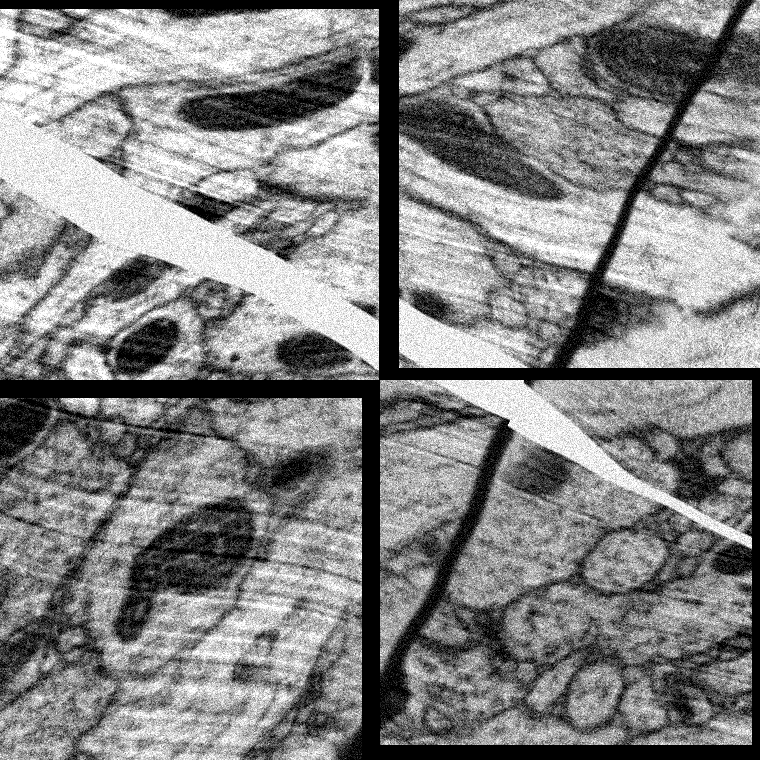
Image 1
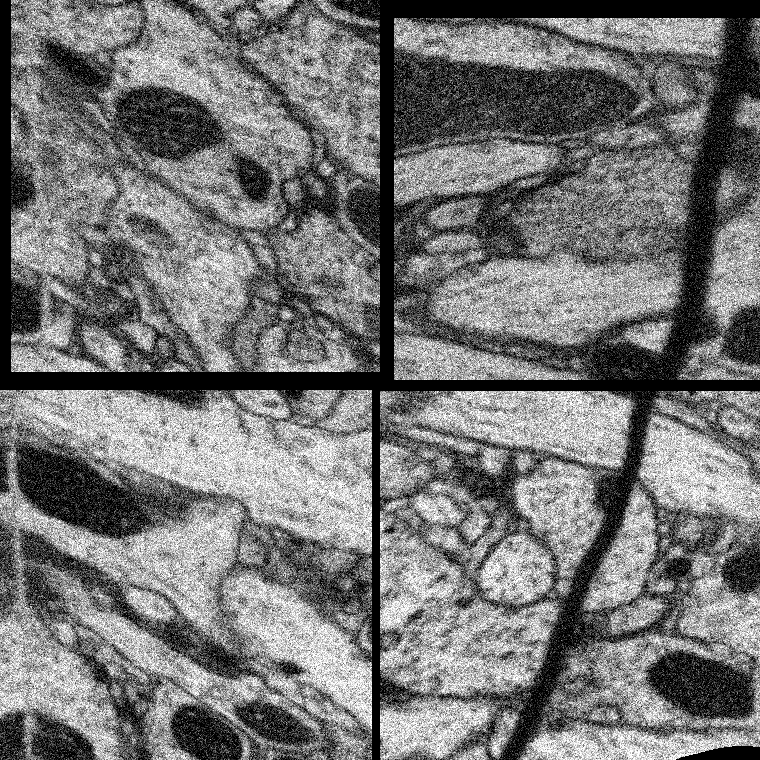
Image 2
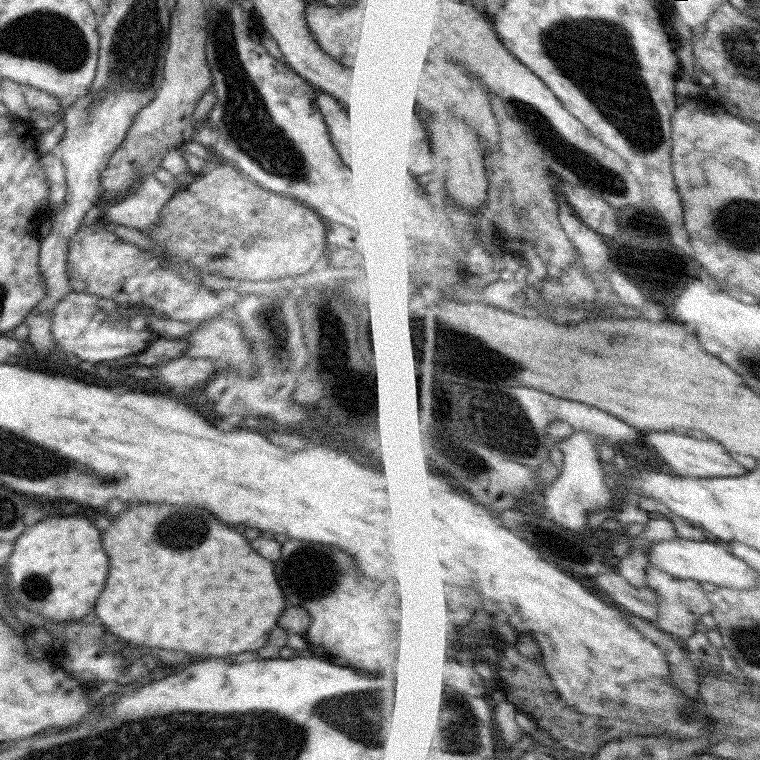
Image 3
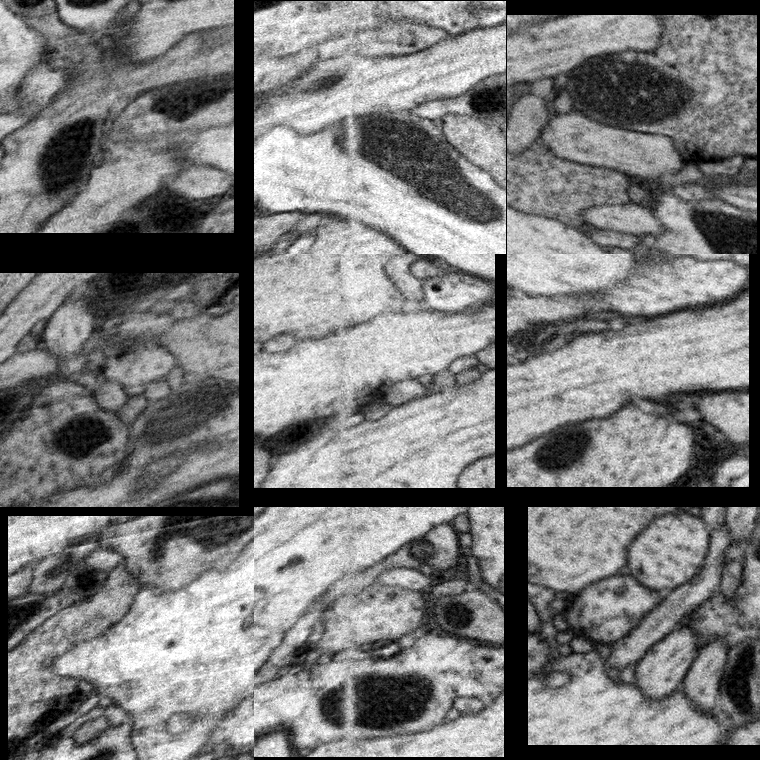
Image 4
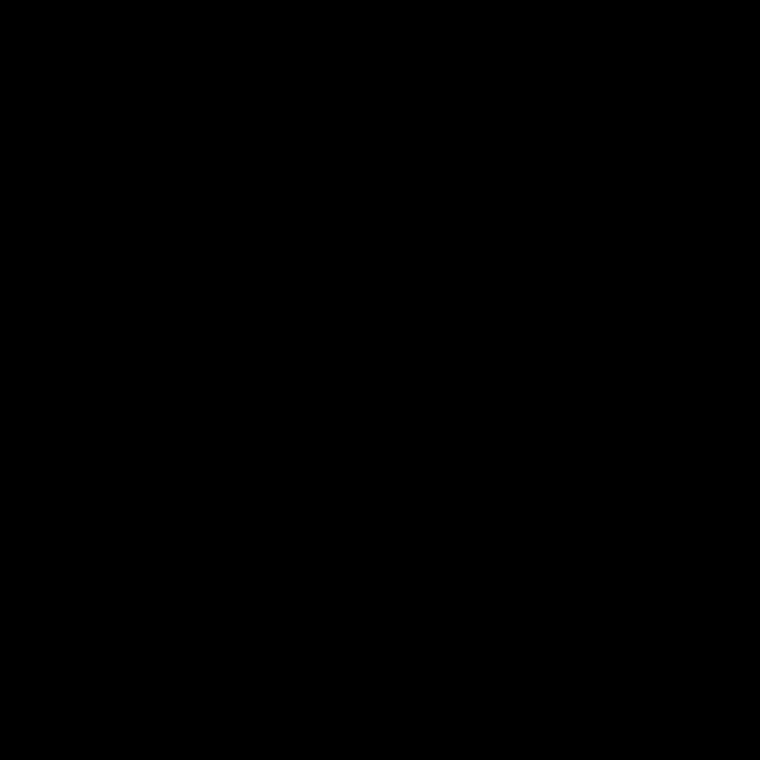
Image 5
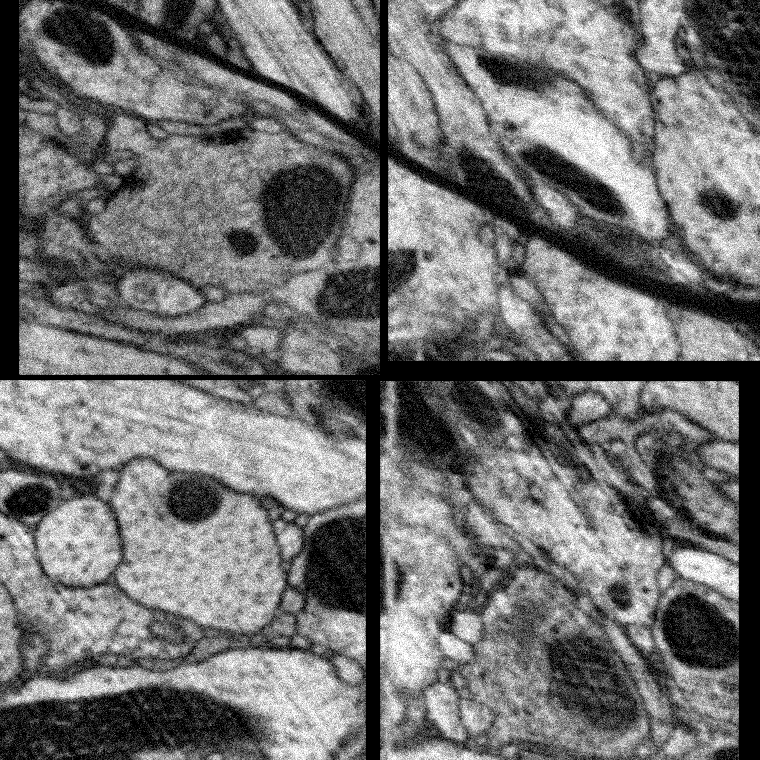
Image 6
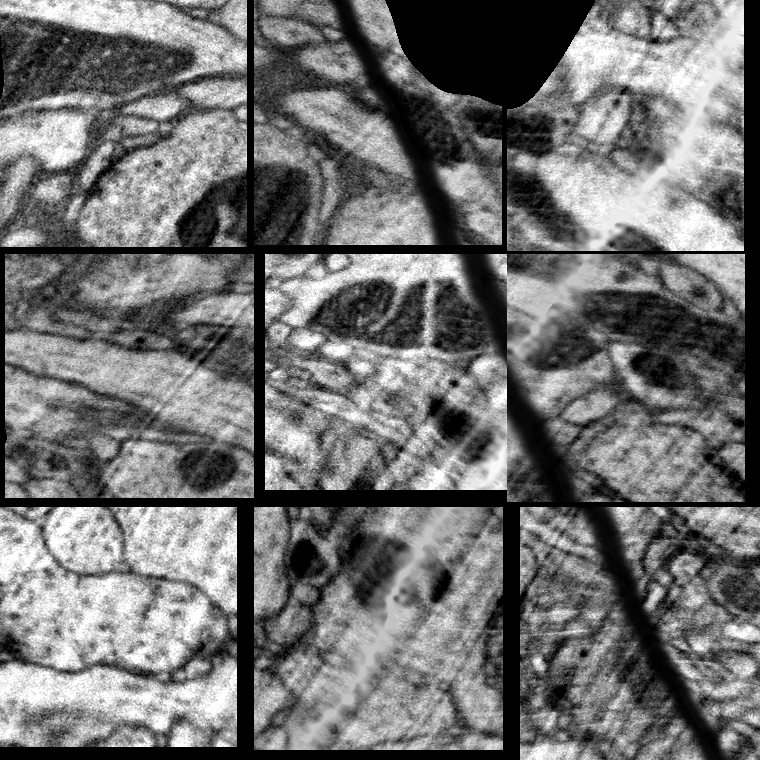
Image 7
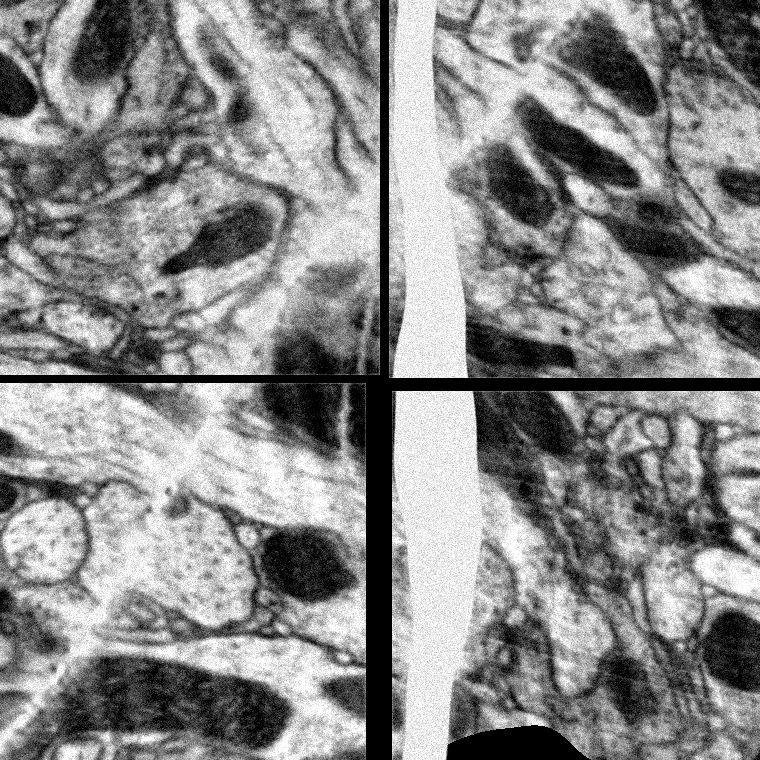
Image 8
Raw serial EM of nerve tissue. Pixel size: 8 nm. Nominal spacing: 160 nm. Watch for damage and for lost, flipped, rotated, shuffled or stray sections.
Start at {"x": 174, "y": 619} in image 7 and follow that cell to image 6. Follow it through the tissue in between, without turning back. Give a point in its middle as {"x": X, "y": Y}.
{"x": 80, "y": 623}

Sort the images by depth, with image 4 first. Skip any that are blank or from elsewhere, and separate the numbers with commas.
4, 1, 2, 7, 6, 8, 3

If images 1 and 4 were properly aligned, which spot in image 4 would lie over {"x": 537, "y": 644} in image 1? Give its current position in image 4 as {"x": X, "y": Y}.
{"x": 601, "y": 632}

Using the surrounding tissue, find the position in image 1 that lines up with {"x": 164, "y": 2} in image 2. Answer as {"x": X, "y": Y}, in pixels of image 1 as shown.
{"x": 197, "y": 412}

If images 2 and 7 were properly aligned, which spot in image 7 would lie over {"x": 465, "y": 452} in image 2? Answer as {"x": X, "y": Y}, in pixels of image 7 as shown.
{"x": 40, "y": 429}

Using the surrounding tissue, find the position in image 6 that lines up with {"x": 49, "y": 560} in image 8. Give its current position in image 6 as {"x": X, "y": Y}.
{"x": 84, "y": 563}

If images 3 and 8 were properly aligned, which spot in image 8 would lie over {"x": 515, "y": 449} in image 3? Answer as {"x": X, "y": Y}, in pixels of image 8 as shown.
{"x": 552, "y": 445}

